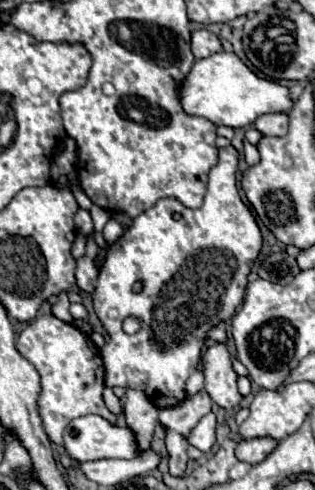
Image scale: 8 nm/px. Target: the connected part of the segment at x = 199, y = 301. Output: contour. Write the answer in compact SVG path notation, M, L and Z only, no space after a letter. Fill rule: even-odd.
M232 146L220 148L218 164L212 166L208 174L206 196L200 208L192 210L182 206L176 198L162 198L150 210L134 218L132 226L108 248L92 294L94 310L110 334L108 344L100 350L106 368L106 386L138 388L160 408L176 406L184 400L184 384L200 364L206 332L222 320L228 320L242 302L250 268L262 248L260 228L236 190L236 170L238 152ZM172 212L180 212L182 220L174 220ZM136 282L142 282L140 292L134 292ZM162 292L166 292L166 312L154 312ZM128 316L142 318L142 328L134 336L128 336L122 330L122 322Z

